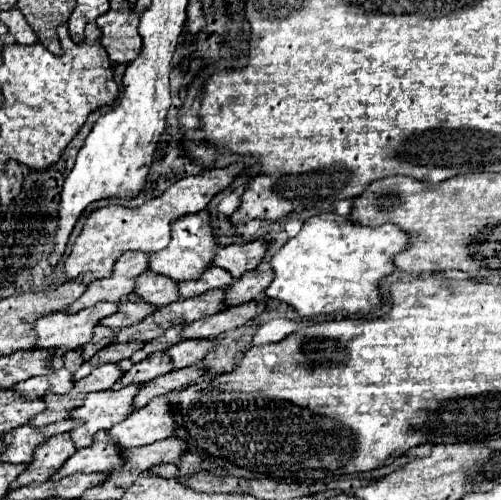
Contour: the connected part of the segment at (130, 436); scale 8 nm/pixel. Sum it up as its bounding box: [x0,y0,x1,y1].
[110,396,176,448]

